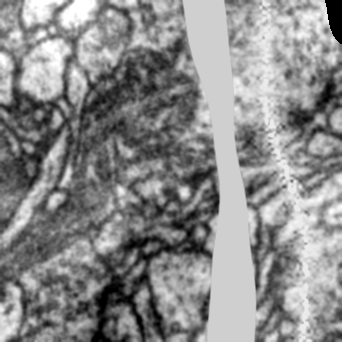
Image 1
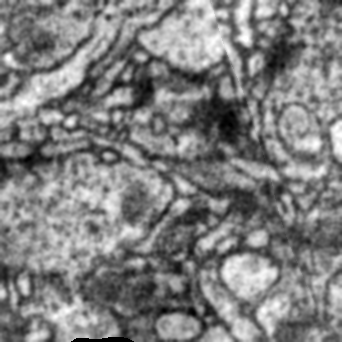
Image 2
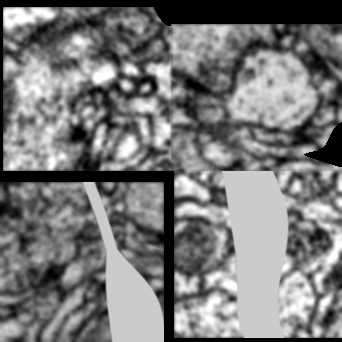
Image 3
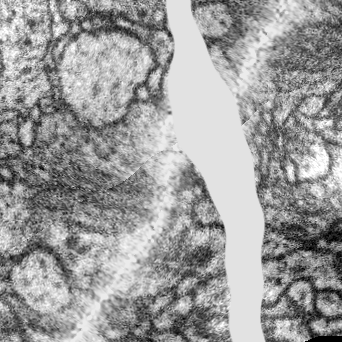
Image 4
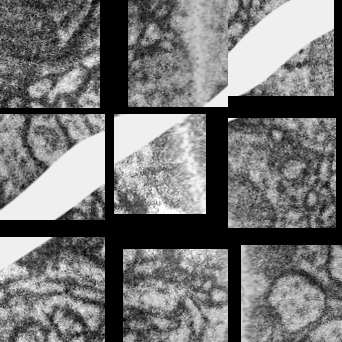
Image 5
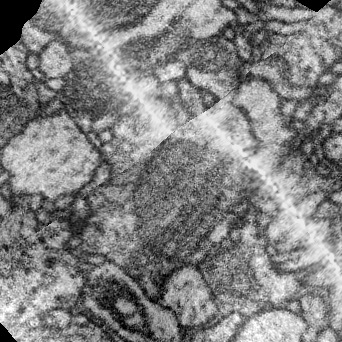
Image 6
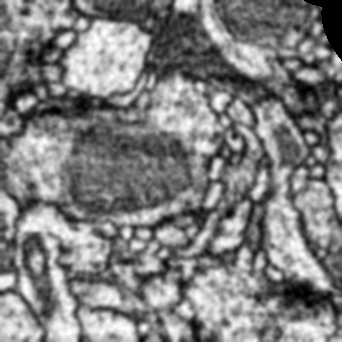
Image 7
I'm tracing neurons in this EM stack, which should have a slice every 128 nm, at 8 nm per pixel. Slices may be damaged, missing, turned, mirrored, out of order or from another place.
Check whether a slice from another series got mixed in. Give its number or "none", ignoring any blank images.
none

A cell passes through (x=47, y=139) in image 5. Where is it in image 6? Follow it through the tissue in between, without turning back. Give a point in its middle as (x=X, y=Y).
(x=257, y=96)

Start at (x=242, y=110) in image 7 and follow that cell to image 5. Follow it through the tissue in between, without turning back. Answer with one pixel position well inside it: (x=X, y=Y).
(x=35, y=90)

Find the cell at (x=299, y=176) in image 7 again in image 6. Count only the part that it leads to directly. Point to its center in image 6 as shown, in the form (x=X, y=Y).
(x=243, y=46)

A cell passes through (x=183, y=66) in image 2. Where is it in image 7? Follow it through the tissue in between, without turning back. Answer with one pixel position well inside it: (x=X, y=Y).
(x=106, y=59)

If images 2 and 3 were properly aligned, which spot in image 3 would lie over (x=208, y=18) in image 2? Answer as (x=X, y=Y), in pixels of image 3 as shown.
(x=286, y=97)

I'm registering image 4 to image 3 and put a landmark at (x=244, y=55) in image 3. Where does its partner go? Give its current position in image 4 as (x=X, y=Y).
(x=105, y=122)

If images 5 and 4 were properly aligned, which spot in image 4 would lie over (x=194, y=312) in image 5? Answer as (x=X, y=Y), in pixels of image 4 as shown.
(x=156, y=277)

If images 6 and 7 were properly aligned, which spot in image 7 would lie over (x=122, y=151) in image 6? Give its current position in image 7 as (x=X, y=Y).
(x=154, y=103)

